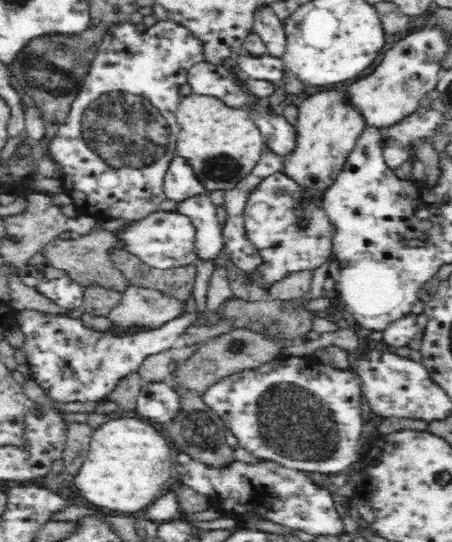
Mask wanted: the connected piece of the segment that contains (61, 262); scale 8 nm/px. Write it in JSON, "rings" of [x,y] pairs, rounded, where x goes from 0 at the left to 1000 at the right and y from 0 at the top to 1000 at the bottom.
{"rings":[[[217,417],[210,428],[188,435],[173,435],[166,441],[133,441],[124,435],[88,459],[86,467],[97,472],[97,485],[106,491],[148,500],[150,507],[166,515],[184,528],[221,522],[226,526],[246,526],[270,539],[283,526],[285,518],[274,511],[254,485],[246,482],[243,463],[259,452],[272,452],[272,441],[257,430],[230,424]]]}

